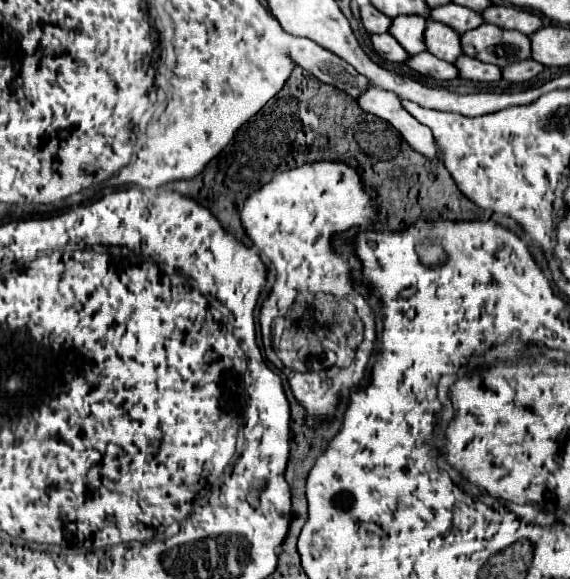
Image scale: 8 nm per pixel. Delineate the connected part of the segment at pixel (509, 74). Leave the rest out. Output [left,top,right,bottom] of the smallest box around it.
[503,60,545,82]

